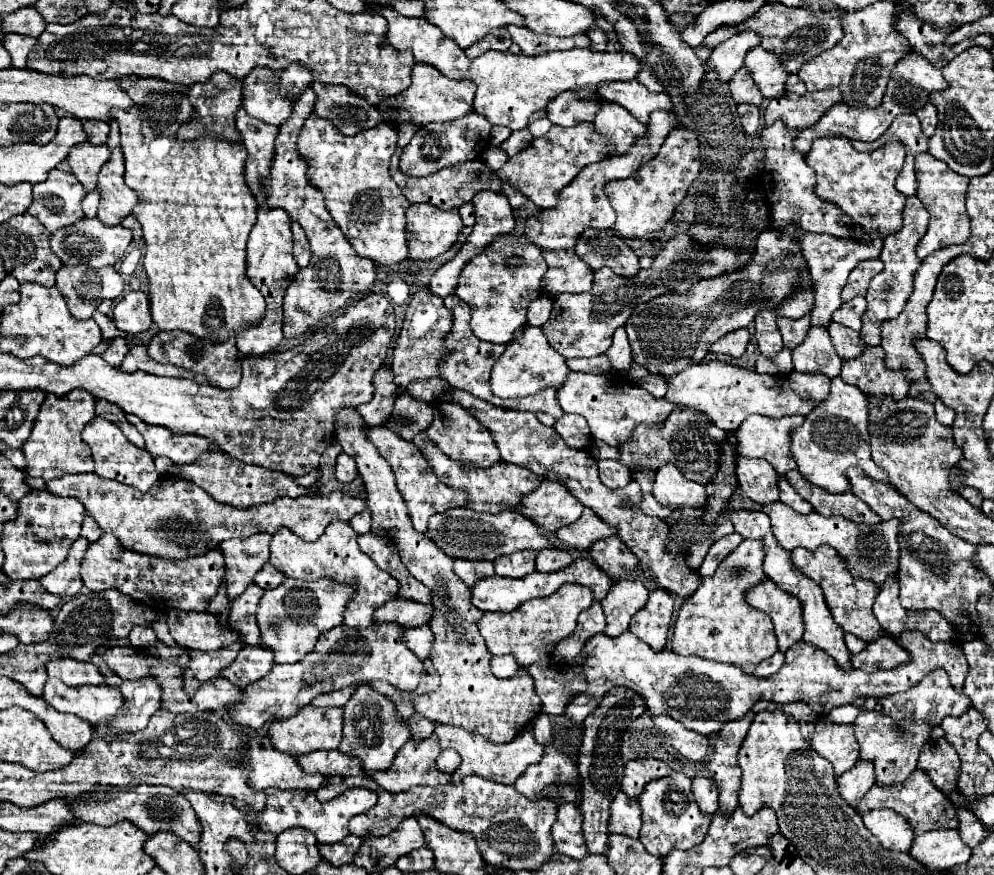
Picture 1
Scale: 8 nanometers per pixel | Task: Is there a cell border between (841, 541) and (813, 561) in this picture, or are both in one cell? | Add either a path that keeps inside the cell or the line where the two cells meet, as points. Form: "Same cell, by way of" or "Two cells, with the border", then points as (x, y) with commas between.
Two cells, with the border (792, 551), (800, 547), (813, 551), (824, 545), (832, 546), (839, 553), (839, 556), (842, 556), (847, 561), (847, 568), (849, 570)

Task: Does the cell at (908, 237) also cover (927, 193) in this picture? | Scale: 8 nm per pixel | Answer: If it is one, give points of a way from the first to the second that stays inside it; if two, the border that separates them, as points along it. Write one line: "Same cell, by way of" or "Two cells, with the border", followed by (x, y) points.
Two cells, with the border (915, 195), (930, 214), (927, 233), (921, 238), (916, 249), (916, 255), (922, 261)

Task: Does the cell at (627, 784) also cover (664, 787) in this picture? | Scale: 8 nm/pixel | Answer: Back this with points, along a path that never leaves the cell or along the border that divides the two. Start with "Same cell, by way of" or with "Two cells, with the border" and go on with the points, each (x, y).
Two cells, with the border (638, 799), (639, 796), (642, 796), (644, 789), (647, 787), (647, 784), (650, 784), (653, 780), (658, 780), (659, 778), (670, 776), (674, 771)

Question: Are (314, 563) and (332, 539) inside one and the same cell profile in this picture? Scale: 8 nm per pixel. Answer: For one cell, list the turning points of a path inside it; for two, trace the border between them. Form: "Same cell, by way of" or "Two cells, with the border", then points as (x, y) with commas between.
Same cell, by way of (318, 552)

